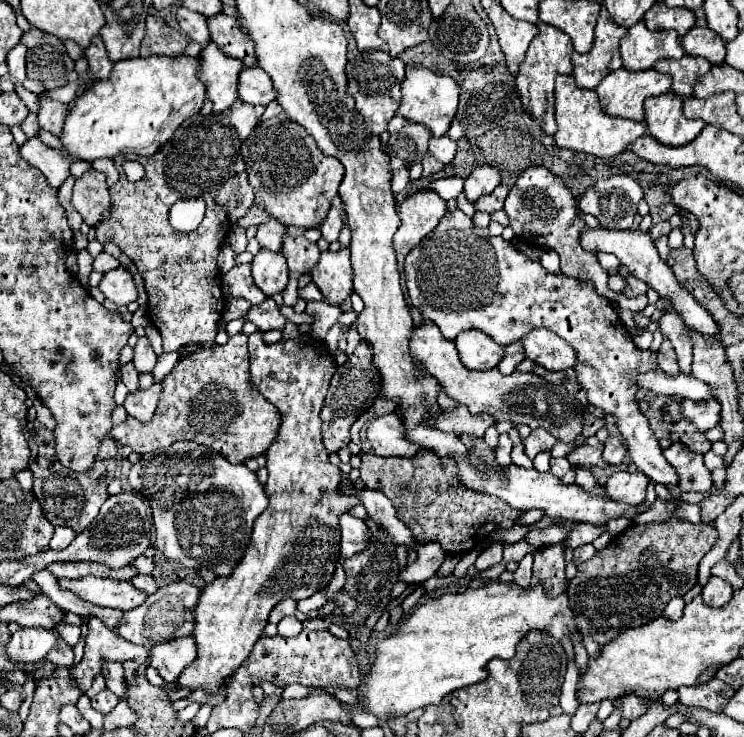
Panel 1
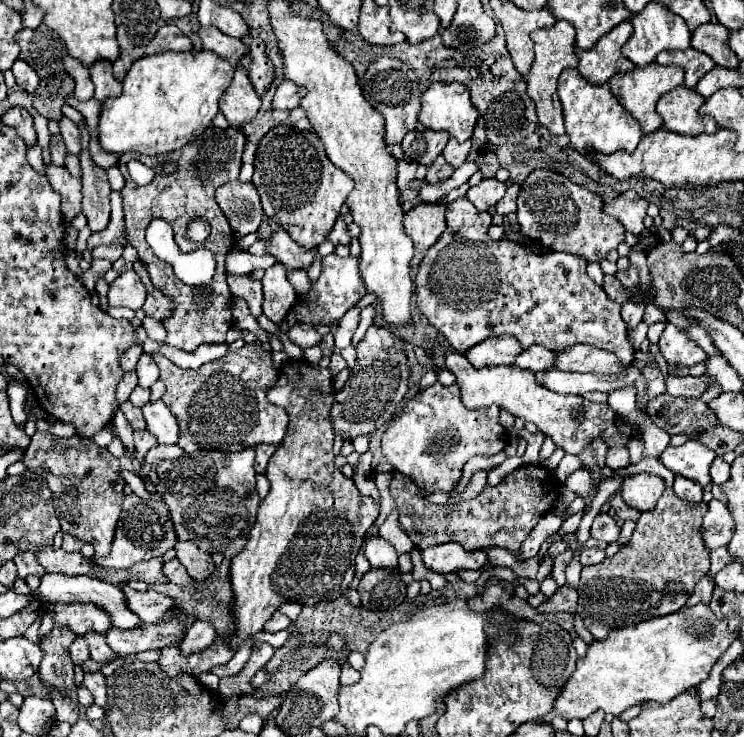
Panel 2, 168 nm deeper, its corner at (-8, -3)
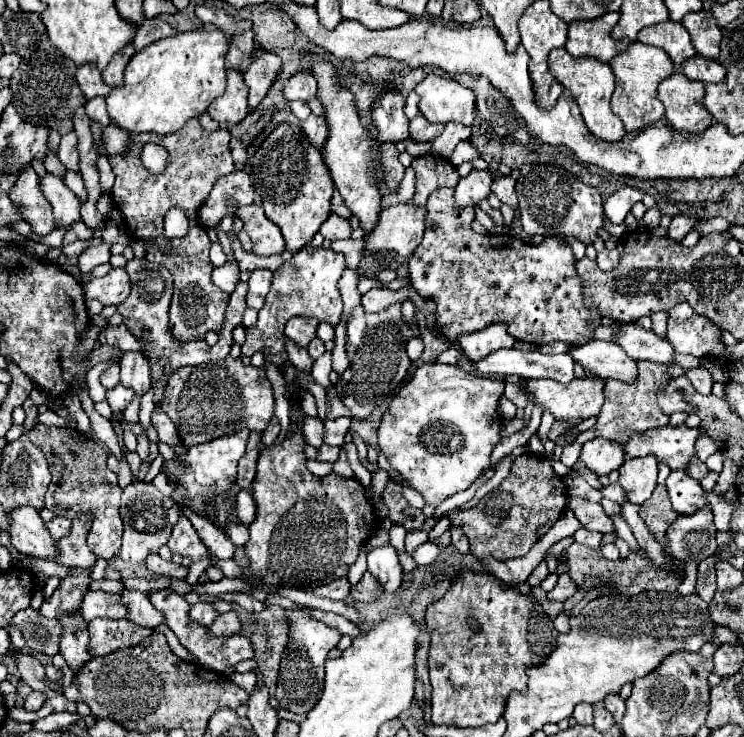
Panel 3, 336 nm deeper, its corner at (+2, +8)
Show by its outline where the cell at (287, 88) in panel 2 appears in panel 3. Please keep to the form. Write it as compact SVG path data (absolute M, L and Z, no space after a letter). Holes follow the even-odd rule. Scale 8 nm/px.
M299 71L283 83L283 95L289 101L293 101L293 99L309 101L309 99L315 97L315 93L317 93L317 81L307 71Z

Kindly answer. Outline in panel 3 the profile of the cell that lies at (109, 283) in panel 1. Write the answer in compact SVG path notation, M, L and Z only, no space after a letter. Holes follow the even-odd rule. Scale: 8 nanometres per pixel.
M123 267L111 269L105 277L91 279L83 285L87 299L99 299L103 305L119 305L131 293L131 281Z

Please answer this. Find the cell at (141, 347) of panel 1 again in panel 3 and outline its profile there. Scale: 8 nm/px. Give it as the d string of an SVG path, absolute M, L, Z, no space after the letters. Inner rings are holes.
M127 351L123 353L121 361L121 385L131 387L135 393L145 393L151 385L149 379L149 361L143 353Z

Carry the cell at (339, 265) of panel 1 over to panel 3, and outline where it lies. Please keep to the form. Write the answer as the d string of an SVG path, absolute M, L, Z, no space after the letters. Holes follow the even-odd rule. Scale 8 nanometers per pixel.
M307 245L307 247L291 253L291 259L287 257L283 267L273 277L271 291L265 299L263 309L259 311L257 323L253 327L247 327L247 339L241 347L241 353L251 357L255 351L267 349L271 355L285 355L283 327L295 315L317 317L335 327L339 323L341 311L343 311L343 301L341 301L337 281L341 279L345 267L347 267L345 255L335 253L333 249L325 249L325 247L315 249L315 247Z

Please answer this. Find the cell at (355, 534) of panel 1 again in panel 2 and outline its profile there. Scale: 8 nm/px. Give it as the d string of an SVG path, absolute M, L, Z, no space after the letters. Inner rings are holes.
M381 536L365 538L365 556L373 568L397 568L397 552Z

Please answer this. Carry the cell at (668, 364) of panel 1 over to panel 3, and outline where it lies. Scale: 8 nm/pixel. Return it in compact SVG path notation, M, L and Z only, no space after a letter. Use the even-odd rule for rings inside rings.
M687 303L675 305L667 317L667 341L677 353L713 357L723 349L721 331L707 317L697 315Z

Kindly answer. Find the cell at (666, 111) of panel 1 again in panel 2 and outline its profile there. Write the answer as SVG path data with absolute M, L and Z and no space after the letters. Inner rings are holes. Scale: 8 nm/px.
M685 86L669 90L657 102L657 112L665 120L663 126L671 132L687 136L717 132L715 120L711 120L711 116L699 114L703 100L705 100L703 96L699 96L695 90L689 90Z

